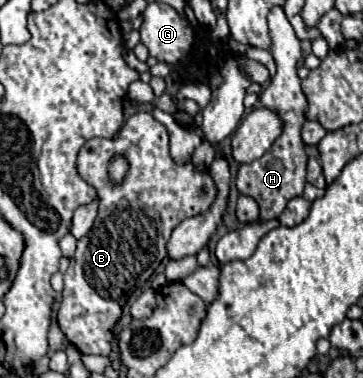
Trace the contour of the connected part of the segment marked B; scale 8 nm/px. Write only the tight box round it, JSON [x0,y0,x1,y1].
[57,112,217,354]

